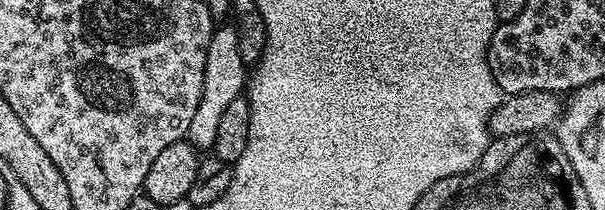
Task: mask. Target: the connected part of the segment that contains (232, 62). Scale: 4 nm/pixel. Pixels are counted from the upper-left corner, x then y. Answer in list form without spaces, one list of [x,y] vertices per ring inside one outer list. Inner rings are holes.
[[[223,22],[216,27],[209,38],[209,50],[205,54],[205,82],[201,86],[201,102],[189,122],[185,137],[196,150],[214,149],[217,129],[224,111],[232,104],[233,98],[244,95],[249,83],[249,68],[241,58],[241,46],[237,46],[237,30],[234,23]]]

